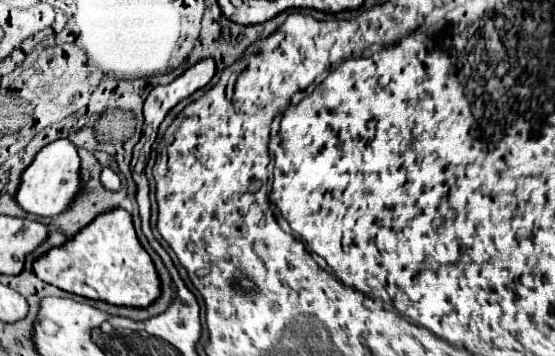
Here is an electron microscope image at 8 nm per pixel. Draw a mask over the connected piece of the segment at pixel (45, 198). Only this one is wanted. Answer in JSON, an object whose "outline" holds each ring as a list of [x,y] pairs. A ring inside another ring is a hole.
{"outline":[[[58,139],[40,149],[34,157],[34,161],[22,171],[20,185],[16,191],[16,203],[30,215],[36,217],[56,217],[66,209],[66,205],[72,203],[78,187],[80,157],[76,153],[76,147],[68,139]]]}

